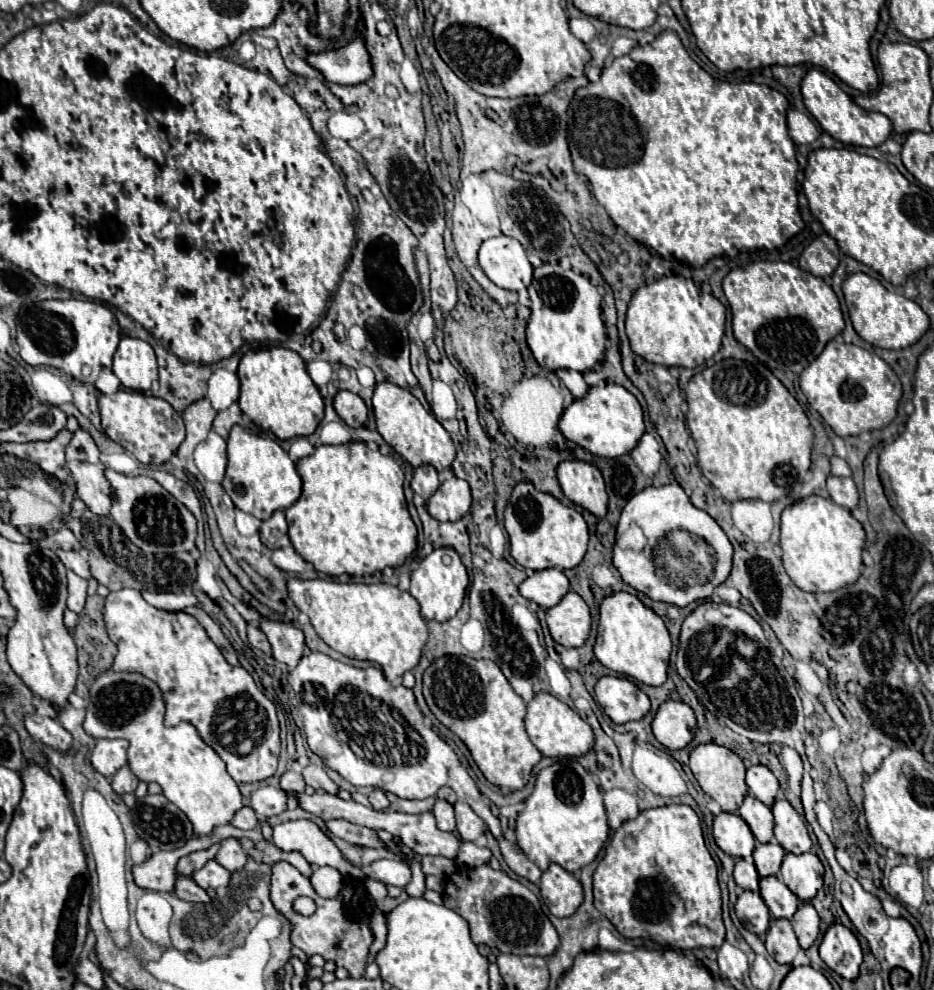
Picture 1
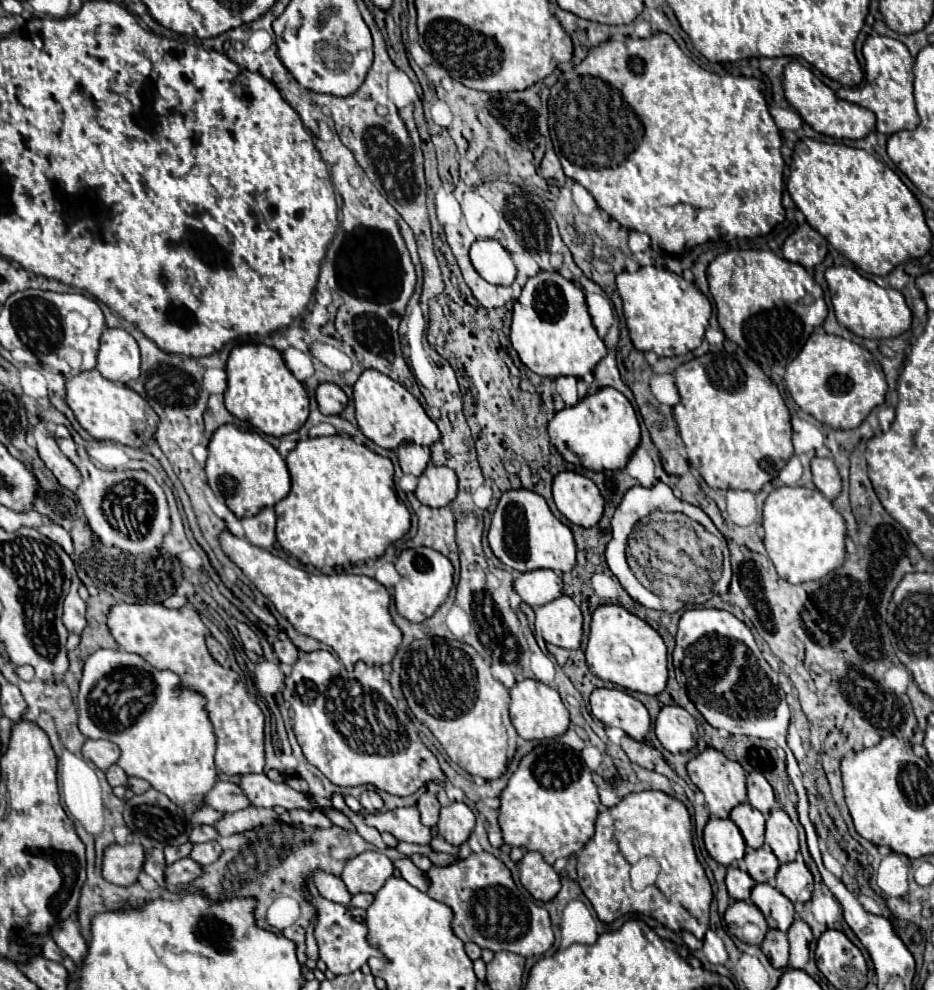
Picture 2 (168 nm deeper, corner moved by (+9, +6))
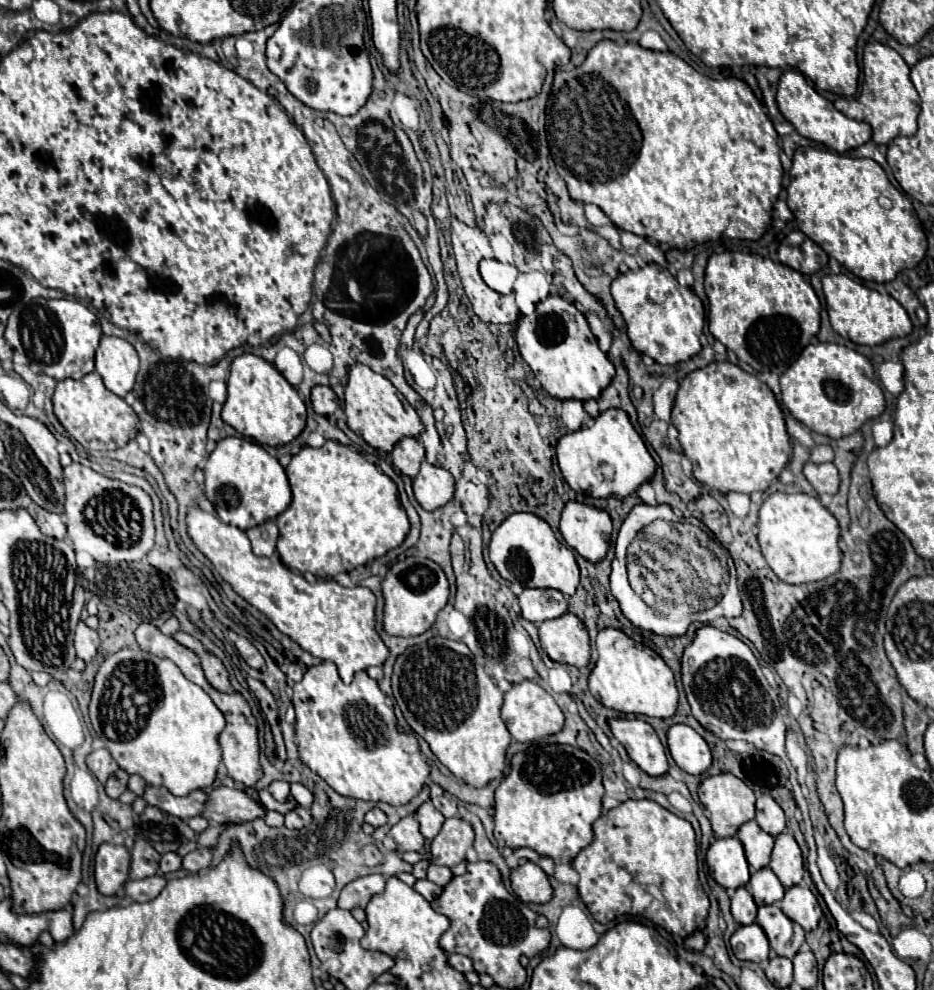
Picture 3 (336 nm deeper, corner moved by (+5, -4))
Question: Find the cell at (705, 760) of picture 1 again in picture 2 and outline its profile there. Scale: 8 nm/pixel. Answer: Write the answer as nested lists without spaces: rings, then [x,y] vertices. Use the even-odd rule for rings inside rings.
[[[707,747],[687,763],[687,773],[691,781],[697,785],[697,789],[705,795],[707,807],[713,817],[729,817],[731,809],[747,799],[743,767],[739,763],[731,763],[731,765],[725,765],[725,763],[727,763],[727,757],[721,751],[715,751],[713,747]]]

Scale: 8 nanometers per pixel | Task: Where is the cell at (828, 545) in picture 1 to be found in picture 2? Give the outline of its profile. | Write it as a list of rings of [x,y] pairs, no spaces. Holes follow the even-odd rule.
[[[779,487],[769,493],[763,507],[765,549],[779,577],[789,583],[805,583],[823,579],[845,563],[847,525],[843,515],[831,505],[819,489]]]

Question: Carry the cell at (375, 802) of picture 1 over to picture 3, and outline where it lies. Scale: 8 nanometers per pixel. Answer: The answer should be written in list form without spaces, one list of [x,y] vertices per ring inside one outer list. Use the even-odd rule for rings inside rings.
[[[371,809],[367,815],[365,815],[365,823],[369,823],[369,825],[373,825],[373,827],[381,827],[381,825],[385,825],[387,823],[387,817],[385,817],[385,813],[381,811],[381,809]]]

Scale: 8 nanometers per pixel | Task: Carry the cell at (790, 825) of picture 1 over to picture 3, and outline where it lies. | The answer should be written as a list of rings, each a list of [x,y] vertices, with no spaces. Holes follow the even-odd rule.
[[[781,833],[779,837],[775,837],[775,847],[769,867],[779,877],[785,889],[789,889],[791,885],[799,885],[803,881],[803,873],[805,873],[803,857],[793,835]]]

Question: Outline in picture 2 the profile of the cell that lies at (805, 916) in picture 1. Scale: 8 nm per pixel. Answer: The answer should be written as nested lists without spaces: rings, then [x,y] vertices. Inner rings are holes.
[[[797,917],[787,933],[789,933],[789,945],[791,945],[789,965],[793,969],[803,969],[807,959],[809,959],[809,943],[813,939],[811,927],[803,919]]]

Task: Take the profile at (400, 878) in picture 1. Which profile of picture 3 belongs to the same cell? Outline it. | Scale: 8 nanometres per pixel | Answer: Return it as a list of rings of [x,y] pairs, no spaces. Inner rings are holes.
[[[367,875],[367,877],[355,879],[353,883],[343,887],[339,901],[337,901],[337,907],[347,909],[347,911],[351,911],[355,907],[365,907],[367,901],[375,893],[383,891],[383,887],[385,887],[385,879],[381,875]]]

